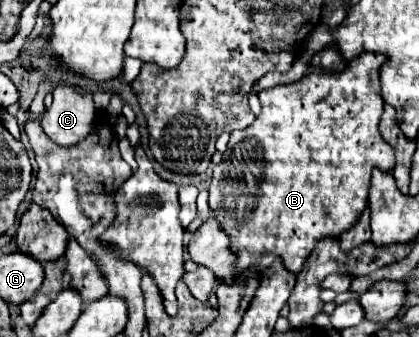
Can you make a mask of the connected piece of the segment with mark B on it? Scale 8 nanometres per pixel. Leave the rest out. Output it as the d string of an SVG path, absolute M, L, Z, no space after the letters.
M362 53L360 57L350 61L346 65L346 69L340 73L326 73L320 67L318 69L310 67L308 75L298 83L260 91L258 97L262 103L262 113L256 117L256 121L250 127L230 135L228 149L222 157L222 163L218 163L214 167L214 175L212 175L212 183L210 183L210 209L214 211L214 217L216 217L218 225L224 229L224 233L228 233L228 237L232 237L232 247L236 249L236 255L238 255L236 277L240 277L250 267L254 267L262 275L272 265L274 259L280 259L290 273L298 273L302 269L304 261L308 259L308 253L312 253L312 249L316 247L316 241L320 241L320 237L340 237L344 231L348 231L348 229L352 229L352 225L356 225L364 207L368 205L368 187L370 187L372 169L378 167L380 171L390 173L392 165L394 165L394 149L386 141L382 141L380 131L378 131L378 121L380 121L382 109L384 109L384 99L382 99L380 79L378 79L378 71L380 71L382 63L384 63L384 55Z

